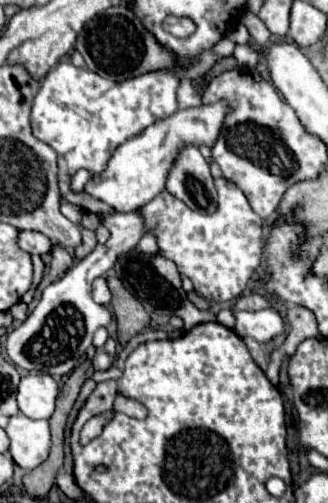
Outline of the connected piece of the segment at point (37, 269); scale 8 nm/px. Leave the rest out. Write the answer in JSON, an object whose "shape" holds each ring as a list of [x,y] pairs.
{"shape":[[[32,255],[31,256],[32,263],[33,263],[33,297],[35,289],[37,288],[37,285],[39,285],[39,281],[43,278],[43,271],[45,271],[45,263],[43,263],[43,259],[41,259],[38,255]]]}

